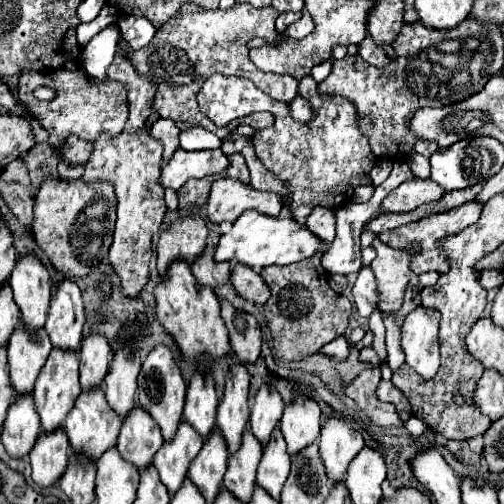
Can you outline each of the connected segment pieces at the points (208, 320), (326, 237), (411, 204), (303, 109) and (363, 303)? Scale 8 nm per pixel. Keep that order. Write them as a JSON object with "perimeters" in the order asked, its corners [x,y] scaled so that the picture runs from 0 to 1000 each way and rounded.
{"perimeters":[[[[347,514],[331,530],[331,554],[315,554],[308,569],[308,617],[331,661],[343,665],[371,716],[391,716],[395,700],[415,700],[423,712],[458,700],[450,649],[435,621],[435,593],[419,569],[395,565],[367,514]]],[[[625,411],[609,431],[609,454],[637,470],[645,482],[661,482],[665,474],[665,419],[649,411]]],[[[812,355],[796,363],[788,375],[780,375],[764,399],[760,415],[768,423],[796,423],[796,419],[819,419],[839,403],[871,399],[887,379],[867,367],[859,355]]],[[[585,188],[585,196],[581,196],[577,208],[573,208],[573,224],[577,224],[577,232],[581,232],[585,240],[593,240],[593,244],[613,244],[613,240],[629,228],[625,216],[617,212],[613,196],[601,196],[597,188]]],[[[736,526],[716,530],[712,550],[700,565],[700,595],[712,625],[718,629],[732,629],[748,607],[746,556],[740,538],[736,538]]]]}

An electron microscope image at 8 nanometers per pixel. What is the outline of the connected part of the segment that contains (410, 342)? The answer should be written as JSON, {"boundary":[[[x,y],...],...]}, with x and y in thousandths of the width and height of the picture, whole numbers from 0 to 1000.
{"boundary":[[[827,609],[823,617],[815,617],[796,649],[796,685],[800,696],[808,704],[804,720],[823,728],[823,736],[835,748],[859,748],[871,732],[871,673],[867,673],[867,657],[871,657],[871,617],[863,613],[847,613],[847,609]]]}

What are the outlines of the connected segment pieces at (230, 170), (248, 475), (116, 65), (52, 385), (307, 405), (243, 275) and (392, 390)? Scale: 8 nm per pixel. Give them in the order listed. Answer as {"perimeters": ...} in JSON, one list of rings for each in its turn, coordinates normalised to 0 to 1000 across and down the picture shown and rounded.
{"perimeters":[[[[474,304],[454,308],[454,331],[438,343],[438,351],[458,351],[458,355],[474,355],[482,363],[494,363],[494,339],[490,339],[486,315]]],[[[486,851],[478,887],[462,903],[454,903],[442,962],[482,998],[490,998],[502,982],[506,938],[510,938],[518,899],[522,899],[522,887],[514,871],[494,851]]],[[[232,97],[228,105],[228,117],[212,137],[212,153],[232,157],[252,173],[256,236],[232,272],[216,272],[200,264],[185,280],[185,300],[181,300],[177,323],[169,327],[165,355],[169,359],[208,355],[228,367],[236,403],[232,403],[232,446],[228,446],[228,470],[216,498],[216,522],[228,534],[228,542],[240,550],[240,577],[248,585],[268,589],[292,562],[304,466],[315,462],[323,427],[331,419],[323,399],[323,371],[315,363],[323,288],[315,276],[300,268],[300,252],[315,236],[315,224],[304,216],[312,173],[300,157],[268,141],[268,133],[260,129],[260,121],[248,113],[240,97]]],[[[101,692],[101,704],[93,712],[93,720],[85,724],[73,756],[69,756],[69,804],[81,827],[81,847],[85,855],[105,855],[109,847],[125,843],[125,831],[133,827],[133,815],[145,808],[153,784],[161,780],[161,764],[157,764],[157,708],[153,696],[133,696],[133,692]]],[[[613,784],[581,788],[581,796],[565,804],[554,847],[565,863],[569,895],[577,903],[617,883],[633,867],[637,851],[637,812],[629,796],[621,796]]],[[[470,522],[462,530],[458,558],[462,558],[462,565],[466,565],[466,573],[470,573],[470,581],[478,589],[486,589],[486,593],[494,593],[494,597],[502,597],[510,605],[522,605],[538,585],[530,562],[522,562],[522,550],[510,538],[502,538],[498,530],[490,530],[490,526]]],[[[758,752],[748,768],[746,784],[752,794],[778,800],[800,837],[817,825],[817,812],[808,790],[776,756]]]]}

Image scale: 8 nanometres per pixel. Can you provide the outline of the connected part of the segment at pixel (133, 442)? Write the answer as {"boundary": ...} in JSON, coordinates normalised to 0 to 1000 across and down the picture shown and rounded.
{"boundary":[[[268,804],[244,827],[240,859],[232,871],[236,899],[244,899],[244,911],[268,919],[276,931],[288,931],[319,883],[323,867],[315,843],[284,808]]]}

